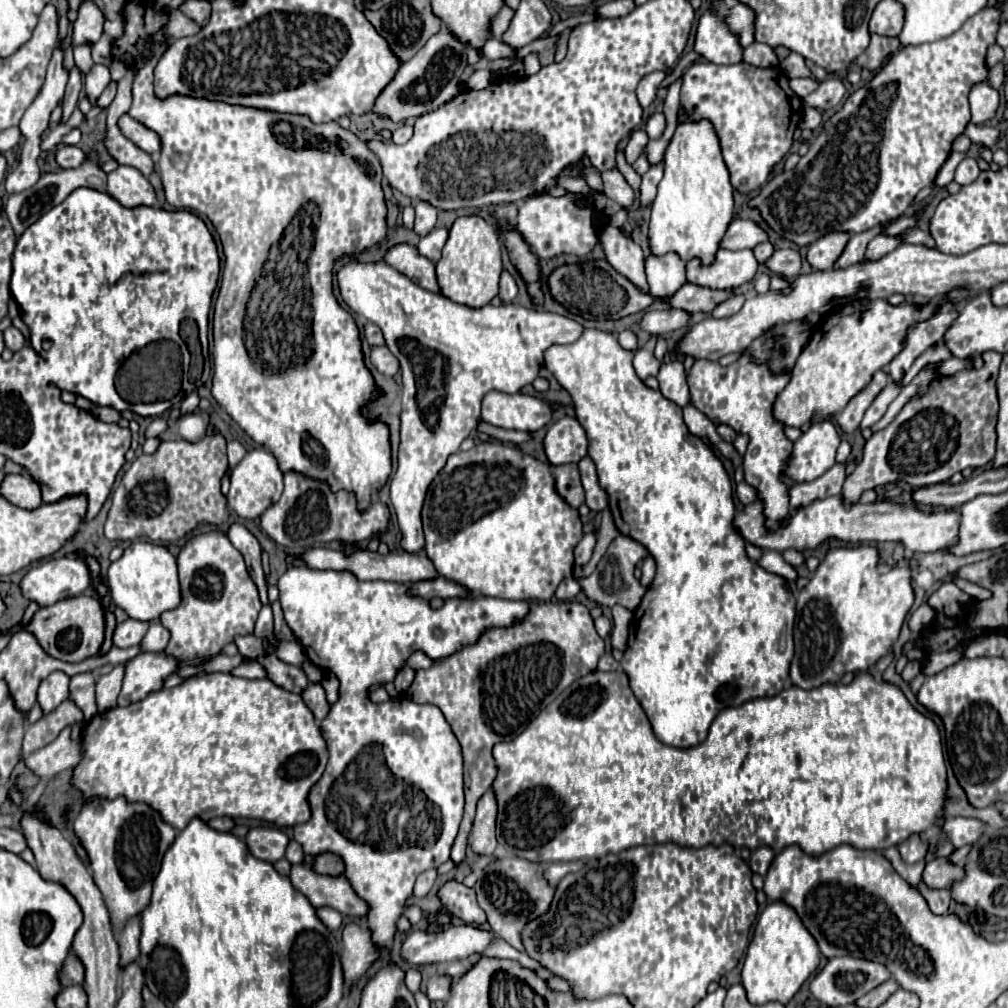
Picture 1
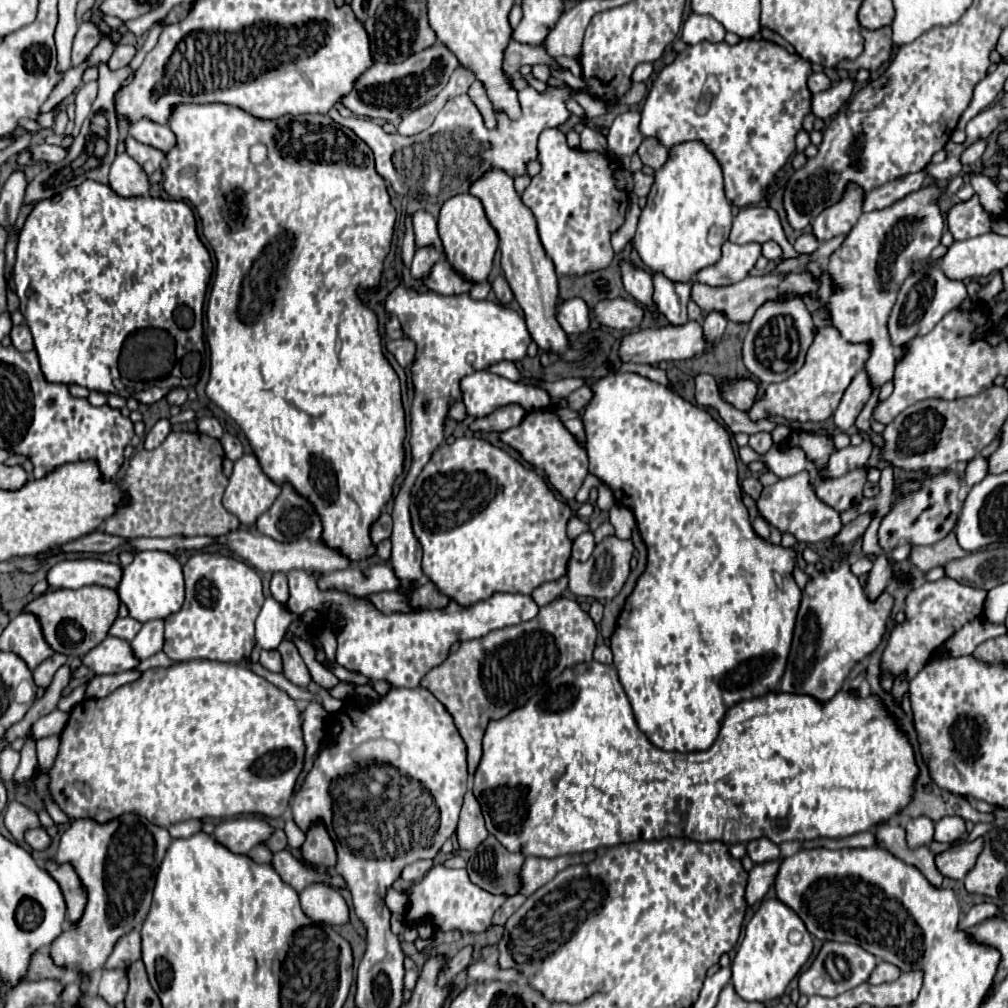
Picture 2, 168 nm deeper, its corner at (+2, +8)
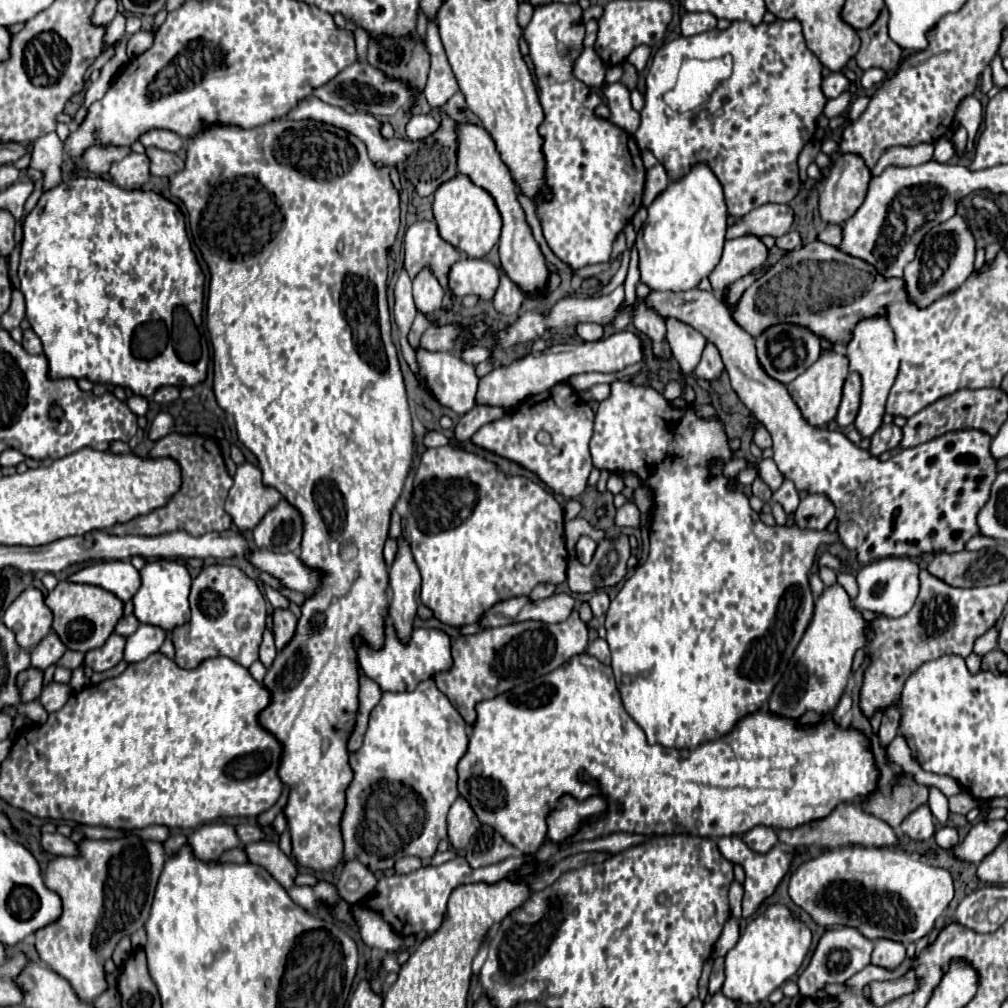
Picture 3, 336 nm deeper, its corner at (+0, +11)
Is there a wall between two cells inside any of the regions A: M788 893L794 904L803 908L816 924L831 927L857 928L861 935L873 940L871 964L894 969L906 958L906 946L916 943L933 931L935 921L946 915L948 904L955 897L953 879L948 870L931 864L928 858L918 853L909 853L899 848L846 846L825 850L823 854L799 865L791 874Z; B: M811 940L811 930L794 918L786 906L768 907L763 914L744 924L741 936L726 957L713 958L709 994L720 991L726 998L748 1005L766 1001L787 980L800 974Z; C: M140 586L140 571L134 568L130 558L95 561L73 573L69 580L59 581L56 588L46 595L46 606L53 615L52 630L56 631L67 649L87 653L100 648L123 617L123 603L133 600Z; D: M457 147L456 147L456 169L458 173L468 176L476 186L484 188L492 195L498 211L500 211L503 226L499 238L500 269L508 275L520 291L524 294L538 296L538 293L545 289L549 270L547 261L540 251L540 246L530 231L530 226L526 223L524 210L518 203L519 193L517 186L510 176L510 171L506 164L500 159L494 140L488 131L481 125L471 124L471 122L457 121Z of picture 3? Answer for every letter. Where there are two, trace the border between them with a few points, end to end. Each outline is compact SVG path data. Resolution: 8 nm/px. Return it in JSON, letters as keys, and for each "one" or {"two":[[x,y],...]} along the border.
{"A":{"two":[[873,941],[876,938],[888,938],[906,945]]},"B":{"two":[[725,957],[723,981],[719,990]]},"C":{"two":[[68,580],[99,585],[111,591],[122,603]]},"D":"one"}

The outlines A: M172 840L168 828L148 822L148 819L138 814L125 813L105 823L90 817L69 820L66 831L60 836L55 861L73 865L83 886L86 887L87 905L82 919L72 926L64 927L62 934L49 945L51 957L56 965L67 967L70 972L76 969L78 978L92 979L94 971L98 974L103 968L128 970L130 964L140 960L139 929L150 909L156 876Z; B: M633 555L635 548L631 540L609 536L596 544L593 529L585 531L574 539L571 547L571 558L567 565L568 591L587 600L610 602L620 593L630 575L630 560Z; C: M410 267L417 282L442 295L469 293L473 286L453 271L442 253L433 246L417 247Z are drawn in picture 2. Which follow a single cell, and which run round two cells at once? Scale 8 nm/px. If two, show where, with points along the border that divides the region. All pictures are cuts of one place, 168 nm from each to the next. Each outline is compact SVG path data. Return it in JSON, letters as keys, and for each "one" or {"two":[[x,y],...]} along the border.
{"A":{"two":[[138,929],[134,928],[126,932],[113,945],[111,952],[103,963],[104,967]]},"B":{"two":[[596,544],[587,559],[580,561],[571,558]]},"C":{"two":[[443,258],[439,259],[427,271],[420,279],[420,282]]}}

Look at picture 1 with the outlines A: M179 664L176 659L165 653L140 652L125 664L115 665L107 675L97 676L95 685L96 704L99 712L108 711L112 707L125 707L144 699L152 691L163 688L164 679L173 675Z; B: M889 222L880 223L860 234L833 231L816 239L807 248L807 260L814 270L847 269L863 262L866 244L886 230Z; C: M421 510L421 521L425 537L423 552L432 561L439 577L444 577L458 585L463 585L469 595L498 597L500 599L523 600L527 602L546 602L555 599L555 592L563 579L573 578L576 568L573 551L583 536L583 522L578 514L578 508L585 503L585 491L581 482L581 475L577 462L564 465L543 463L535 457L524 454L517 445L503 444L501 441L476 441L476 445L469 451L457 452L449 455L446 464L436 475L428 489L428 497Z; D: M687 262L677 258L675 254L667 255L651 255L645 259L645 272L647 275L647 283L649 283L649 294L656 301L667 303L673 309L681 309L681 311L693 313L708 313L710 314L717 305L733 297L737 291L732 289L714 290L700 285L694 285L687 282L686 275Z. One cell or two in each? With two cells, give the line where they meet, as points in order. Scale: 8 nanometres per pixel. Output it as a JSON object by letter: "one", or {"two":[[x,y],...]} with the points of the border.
{"A":{"two":[[124,664],[121,688],[117,694],[117,705]]},"B":{"two":[[851,234],[831,266],[832,269]]},"C":{"two":[[550,464],[549,470],[553,477],[555,491],[576,510]]},"D":{"two":[[687,282],[676,292],[667,302]]}}

